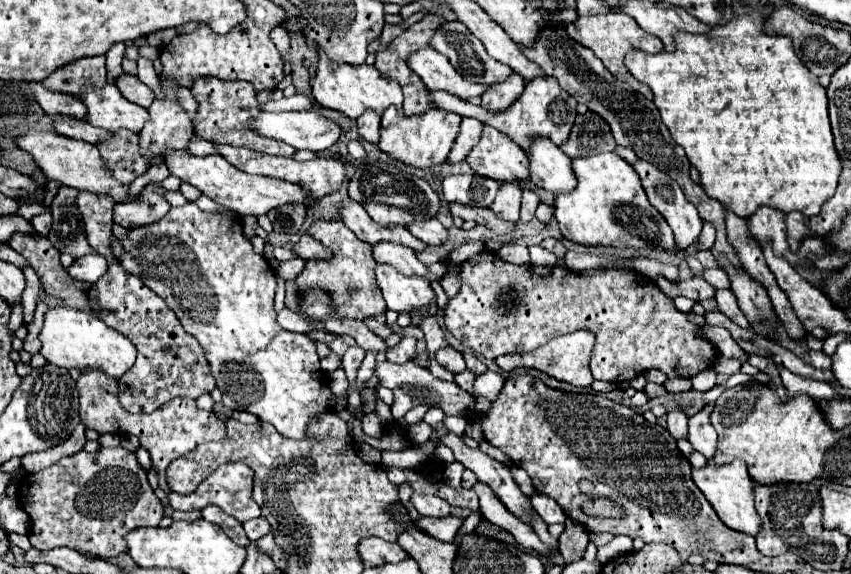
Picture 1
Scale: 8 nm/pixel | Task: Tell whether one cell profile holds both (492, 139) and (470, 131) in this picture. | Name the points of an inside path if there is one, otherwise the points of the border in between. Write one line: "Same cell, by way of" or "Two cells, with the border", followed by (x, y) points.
Two cells, with the border (466, 159), (468, 152), (470, 152), (470, 150), (480, 141), (485, 125)

